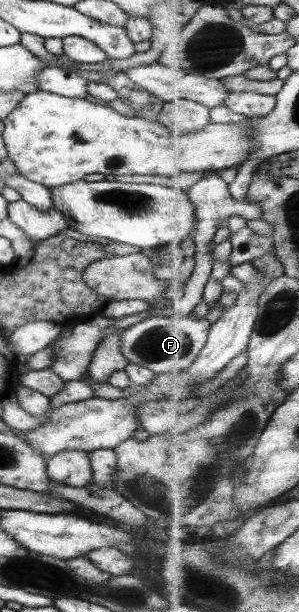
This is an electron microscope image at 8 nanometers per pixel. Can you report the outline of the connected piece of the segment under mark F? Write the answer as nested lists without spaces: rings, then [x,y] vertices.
[[[161,313],[149,316],[124,329],[120,336],[120,351],[129,364],[147,368],[153,374],[185,372],[196,362],[208,344],[212,322],[189,317],[165,317]]]

